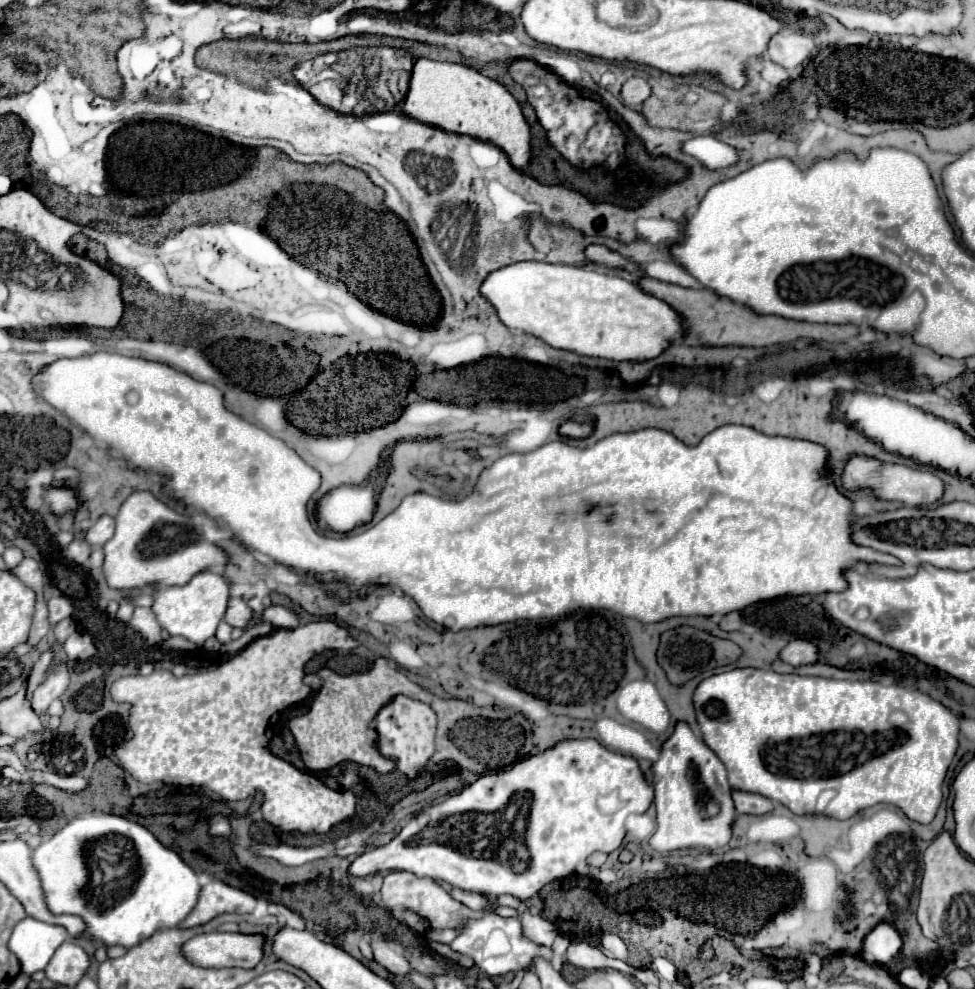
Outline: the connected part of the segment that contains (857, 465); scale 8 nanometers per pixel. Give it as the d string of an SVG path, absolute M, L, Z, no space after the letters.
M852 455L844 463L842 487L846 491L868 489L874 493L876 499L898 501L904 507L926 507L926 505L936 503L944 495L944 481L932 471L920 471L920 469L912 469L906 465L898 465L898 463L886 463L876 457L868 457L868 455Z

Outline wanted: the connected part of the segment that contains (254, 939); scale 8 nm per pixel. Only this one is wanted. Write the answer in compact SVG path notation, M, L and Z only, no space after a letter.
M202 933L182 945L184 957L198 967L254 969L262 959L262 935Z

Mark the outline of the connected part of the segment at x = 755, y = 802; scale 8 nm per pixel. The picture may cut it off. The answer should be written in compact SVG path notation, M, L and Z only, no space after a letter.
M732 791L732 799L736 803L738 813L750 813L750 815L766 815L774 809L774 803L762 795L746 793L746 791Z

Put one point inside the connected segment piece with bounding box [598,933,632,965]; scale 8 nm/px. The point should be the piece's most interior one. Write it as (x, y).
(611, 945)

